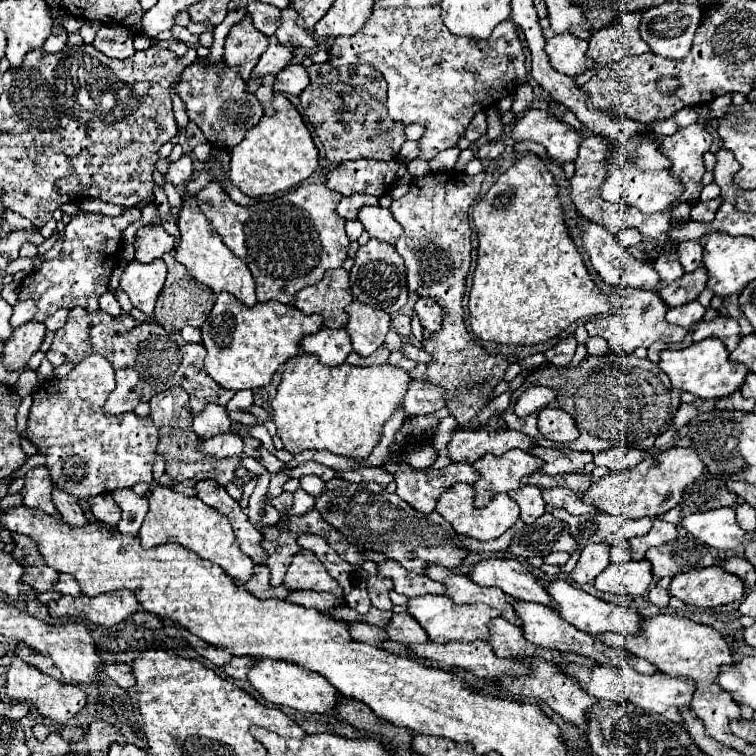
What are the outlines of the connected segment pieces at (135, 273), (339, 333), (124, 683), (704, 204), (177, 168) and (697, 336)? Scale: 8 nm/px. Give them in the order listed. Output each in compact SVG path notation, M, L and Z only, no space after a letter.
M156 259L152 263L132 261L126 265L124 275L120 277L120 289L128 293L132 305L146 315L154 313L158 293L166 281L166 263Z
M322 327L318 333L306 335L300 341L300 347L306 353L318 355L320 363L330 365L330 367L344 363L352 351L346 329L328 329L328 327Z
M112 663L112 665L106 665L104 667L104 673L108 677L112 677L124 689L130 689L134 685L134 675L132 675L132 669L130 669L128 663Z
M716 197L712 201L700 201L698 205L692 207L690 219L698 221L698 223L708 223L712 221L712 217L716 215L716 209L722 205L722 197Z
M182 155L178 161L174 161L166 173L166 181L172 183L174 187L180 187L180 185L186 185L190 181L194 173L194 165L192 165L192 159L188 155Z
M718 315L712 321L698 321L692 327L692 341L698 343L698 341L704 341L708 337L720 339L728 351L734 351L738 341L740 341L738 321L732 317L722 317L722 315Z

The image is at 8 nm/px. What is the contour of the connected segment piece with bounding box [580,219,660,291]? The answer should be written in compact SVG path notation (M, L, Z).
M582 219L582 243L586 253L590 255L590 261L594 265L594 269L600 273L600 277L614 287L638 287L638 289L648 289L648 291L656 291L658 283L660 283L660 275L654 271L652 263L648 261L638 261L632 257L632 253L622 247L614 235L610 235L602 225L596 225L588 219Z

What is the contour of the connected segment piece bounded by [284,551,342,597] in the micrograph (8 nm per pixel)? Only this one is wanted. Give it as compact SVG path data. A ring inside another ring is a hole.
M300 551L298 555L294 555L292 565L284 579L284 587L290 591L312 589L312 591L326 591L336 597L342 595L340 585L328 575L324 565L310 551Z

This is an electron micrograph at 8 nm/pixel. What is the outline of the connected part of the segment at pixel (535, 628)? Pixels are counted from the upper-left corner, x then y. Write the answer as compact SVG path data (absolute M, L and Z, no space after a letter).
M516 601L514 607L516 607L518 617L522 619L524 637L528 637L530 643L536 643L536 645L548 647L548 649L556 649L556 651L572 651L572 653L584 655L584 657L594 659L594 661L604 663L604 665L630 665L630 667L634 667L636 671L646 673L646 675L658 673L658 671L656 671L656 665L652 665L650 661L640 659L640 657L634 657L634 655L630 655L630 653L624 651L624 649L616 649L616 647L608 647L608 645L600 643L596 637L592 637L592 635L588 635L588 633L584 633L584 631L578 631L574 625L568 625L568 623L566 623L554 609L550 609L550 607L544 607L544 605L538 605L538 603L524 603L524 601Z

